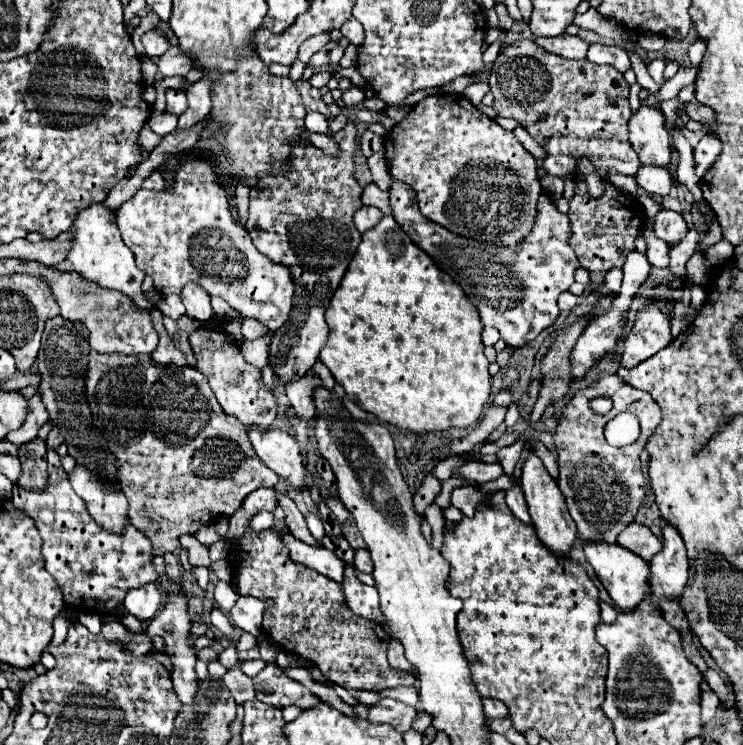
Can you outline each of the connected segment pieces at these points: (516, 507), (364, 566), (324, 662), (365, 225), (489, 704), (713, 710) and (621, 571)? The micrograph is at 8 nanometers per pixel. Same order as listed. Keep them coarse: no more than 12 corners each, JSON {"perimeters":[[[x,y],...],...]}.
{"perimeters":[[[519,486],[507,490],[505,502],[521,522],[531,524]],[[357,550],[353,564],[359,572],[373,572],[369,550]],[[247,532],[235,592],[273,598],[263,630],[345,688],[415,684],[385,628],[337,582]],[[363,206],[355,212],[357,230],[365,232],[381,220],[379,208]],[[483,698],[483,712],[489,720],[507,718],[509,708],[501,700]],[[715,692],[701,694],[701,720],[707,726],[721,702]],[[585,544],[621,610],[649,594],[649,564],[619,544]]]}

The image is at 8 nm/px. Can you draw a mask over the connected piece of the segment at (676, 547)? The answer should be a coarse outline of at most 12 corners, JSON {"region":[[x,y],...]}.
{"region":[[663,524],[663,550],[651,560],[653,604],[683,634],[691,632],[681,594],[685,544]]}

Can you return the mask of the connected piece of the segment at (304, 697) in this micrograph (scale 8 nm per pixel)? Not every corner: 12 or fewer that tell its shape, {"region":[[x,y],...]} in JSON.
{"region":[[279,666],[253,678],[257,698],[271,706],[313,708],[323,700]]}

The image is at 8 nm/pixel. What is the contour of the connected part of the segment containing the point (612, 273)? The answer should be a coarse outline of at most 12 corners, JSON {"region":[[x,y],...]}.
{"region":[[623,268],[605,274],[607,292],[617,294],[623,280]]}

